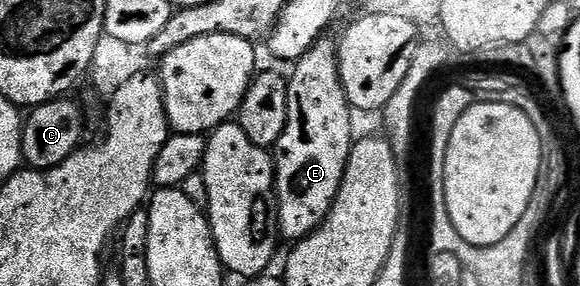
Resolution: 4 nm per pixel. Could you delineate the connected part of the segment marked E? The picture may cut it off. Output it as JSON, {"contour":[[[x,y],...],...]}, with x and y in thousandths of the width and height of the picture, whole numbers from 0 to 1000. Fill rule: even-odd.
{"contour":[[[562,119],[547,140],[503,227],[505,255],[495,276],[495,427],[491,465],[474,510],[474,752],[486,829],[498,846],[510,846],[534,825],[553,787],[571,734],[574,699],[581,689],[584,650],[591,636],[595,584],[602,563],[602,531],[612,500],[609,476],[609,406],[598,329],[588,297],[588,262],[581,227],[579,136]]]}

